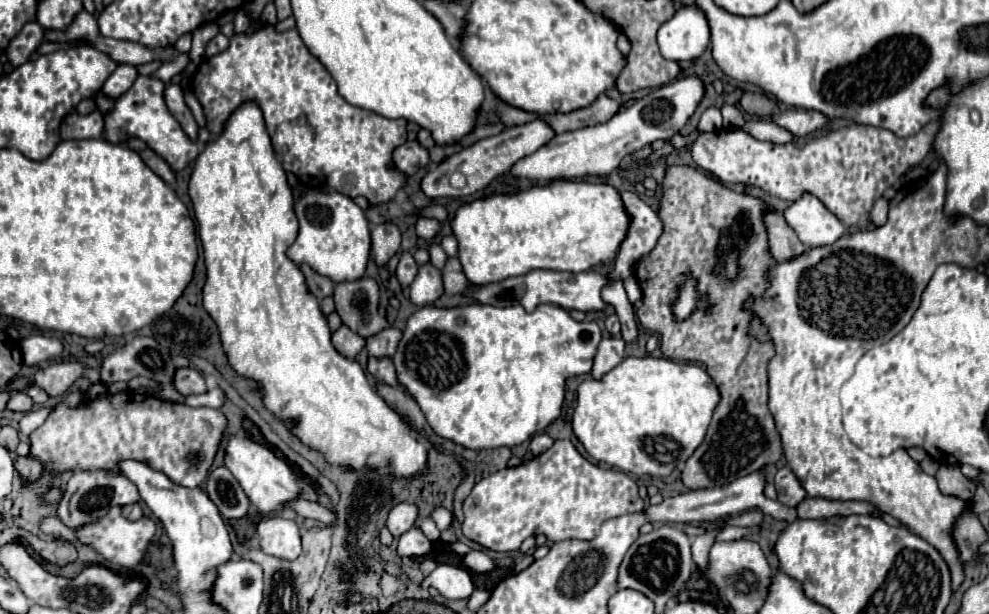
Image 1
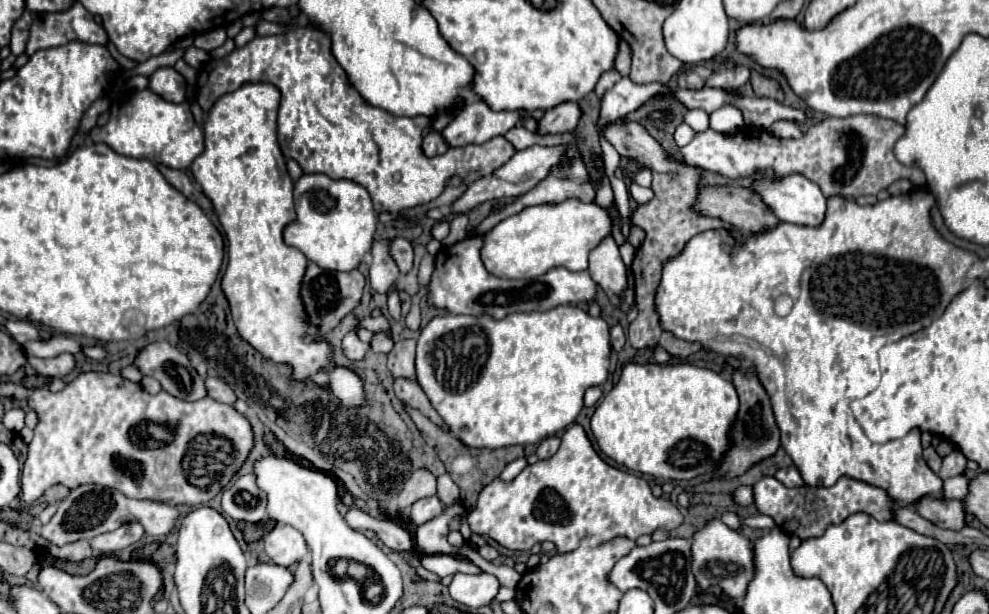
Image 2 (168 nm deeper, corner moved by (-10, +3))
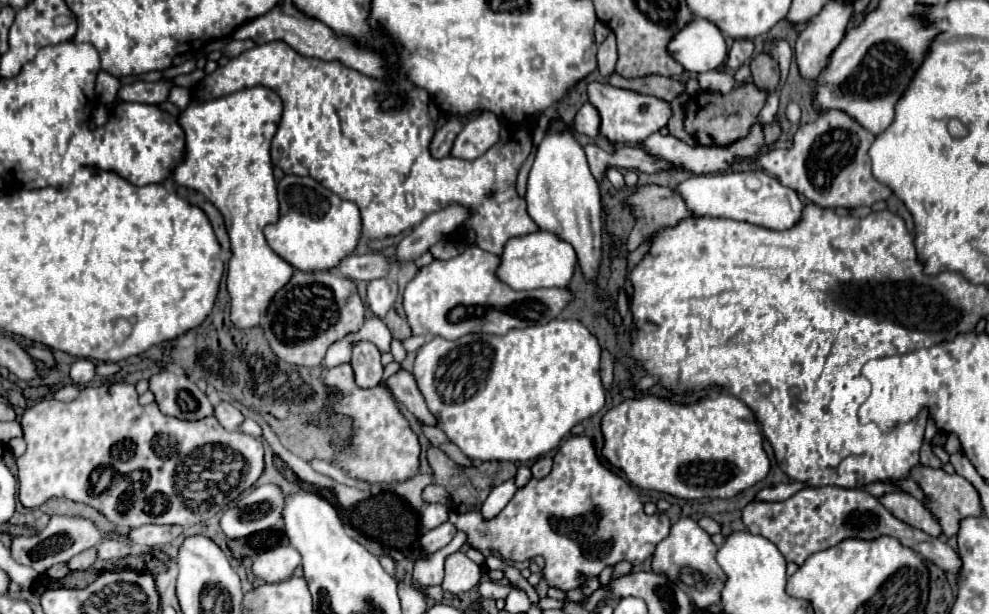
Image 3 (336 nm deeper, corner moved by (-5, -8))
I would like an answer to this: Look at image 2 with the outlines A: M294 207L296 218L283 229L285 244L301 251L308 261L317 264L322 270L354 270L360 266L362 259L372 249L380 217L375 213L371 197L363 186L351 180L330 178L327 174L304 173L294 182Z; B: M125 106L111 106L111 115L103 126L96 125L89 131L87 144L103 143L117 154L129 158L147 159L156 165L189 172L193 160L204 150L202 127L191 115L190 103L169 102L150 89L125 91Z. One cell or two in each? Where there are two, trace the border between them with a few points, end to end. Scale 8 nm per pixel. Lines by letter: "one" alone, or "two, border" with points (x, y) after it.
A: one
B: one

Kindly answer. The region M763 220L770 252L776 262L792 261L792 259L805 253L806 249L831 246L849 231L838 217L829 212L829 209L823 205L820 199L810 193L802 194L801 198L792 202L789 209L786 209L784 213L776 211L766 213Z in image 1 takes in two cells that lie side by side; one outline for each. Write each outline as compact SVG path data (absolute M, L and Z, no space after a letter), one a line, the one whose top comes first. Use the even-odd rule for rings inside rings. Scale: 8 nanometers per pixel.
M810 193L802 194L801 198L792 202L784 216L786 224L797 233L807 249L831 246L849 231L820 199Z
M771 211L763 218L766 226L771 255L776 262L792 261L805 253L805 245L802 244L797 233L786 224L784 213Z

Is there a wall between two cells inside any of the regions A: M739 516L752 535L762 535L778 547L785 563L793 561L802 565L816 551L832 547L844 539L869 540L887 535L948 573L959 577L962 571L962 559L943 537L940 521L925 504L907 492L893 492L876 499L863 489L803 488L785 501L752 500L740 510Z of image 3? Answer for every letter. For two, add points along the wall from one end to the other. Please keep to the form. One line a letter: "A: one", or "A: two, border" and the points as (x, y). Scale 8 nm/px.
A: two, border (879, 499), (901, 520), (932, 536), (942, 537)

